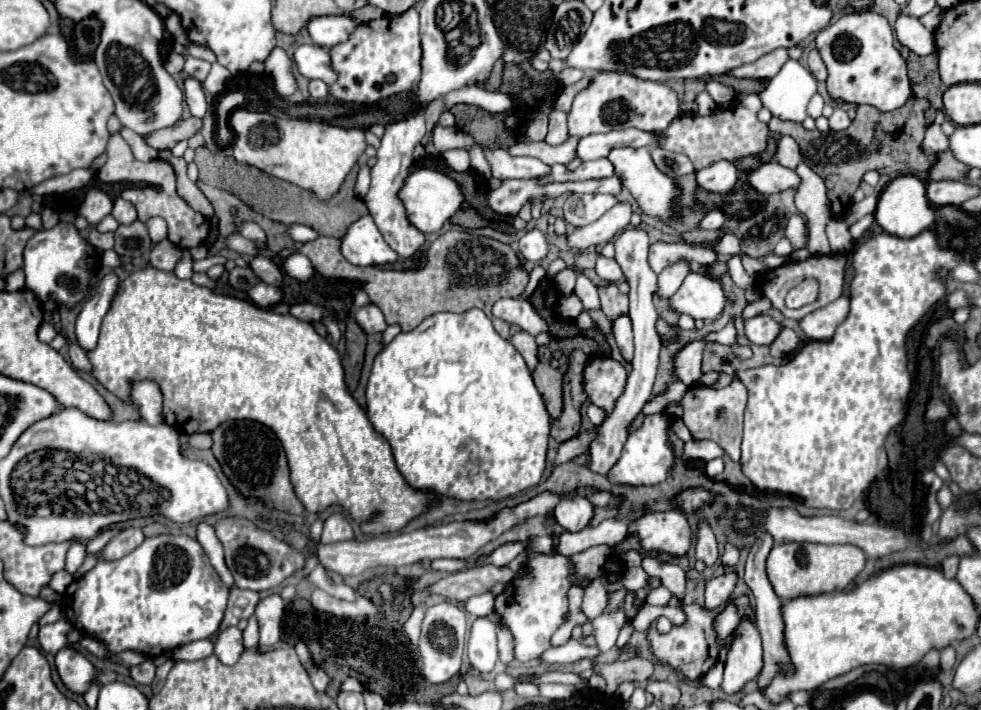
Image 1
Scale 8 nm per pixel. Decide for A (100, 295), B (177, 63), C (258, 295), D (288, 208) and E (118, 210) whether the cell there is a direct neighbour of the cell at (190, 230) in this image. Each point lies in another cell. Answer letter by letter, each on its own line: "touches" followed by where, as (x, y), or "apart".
A: apart
B: apart
C: apart
D: apart
E: touches (131, 203)

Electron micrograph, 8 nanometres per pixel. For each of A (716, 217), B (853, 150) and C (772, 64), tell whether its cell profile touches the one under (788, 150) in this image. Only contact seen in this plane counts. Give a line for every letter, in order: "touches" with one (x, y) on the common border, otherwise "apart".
A: apart
B: touches (796, 142)
C: apart

